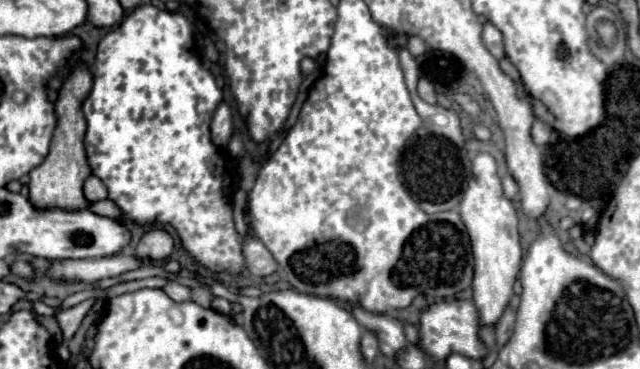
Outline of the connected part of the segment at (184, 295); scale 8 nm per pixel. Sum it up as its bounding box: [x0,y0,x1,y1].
[163,280,191,302]

